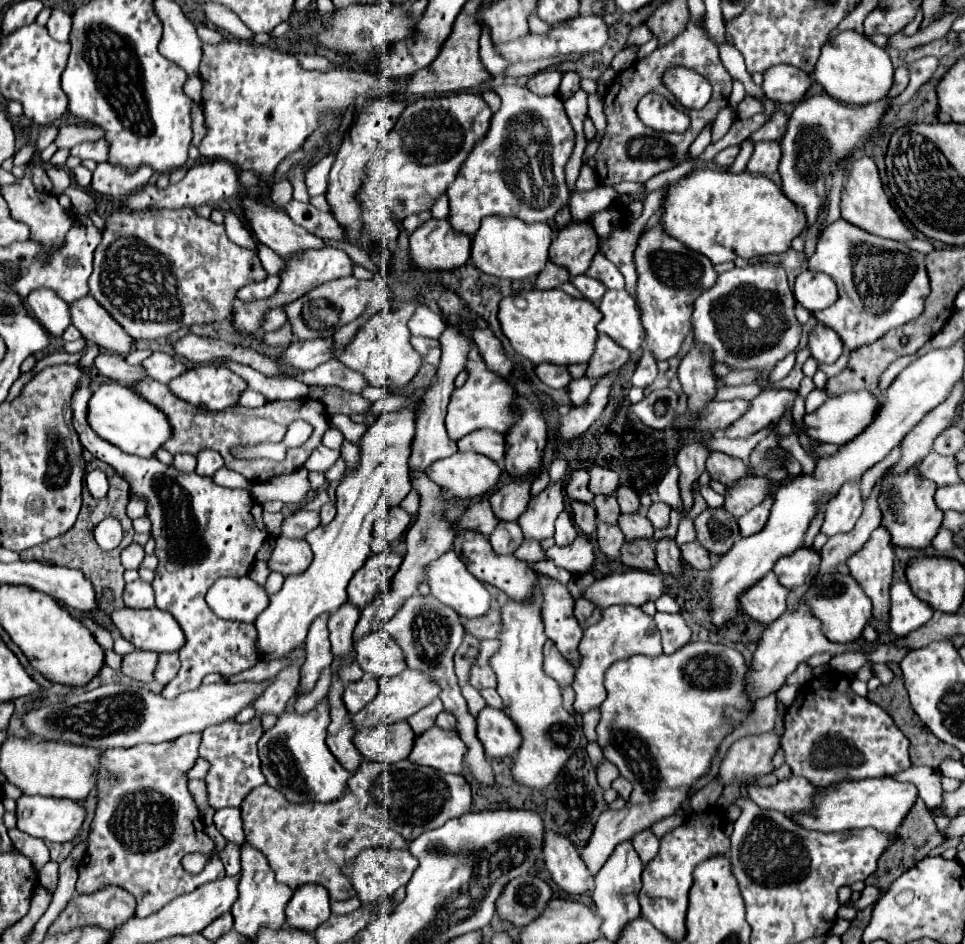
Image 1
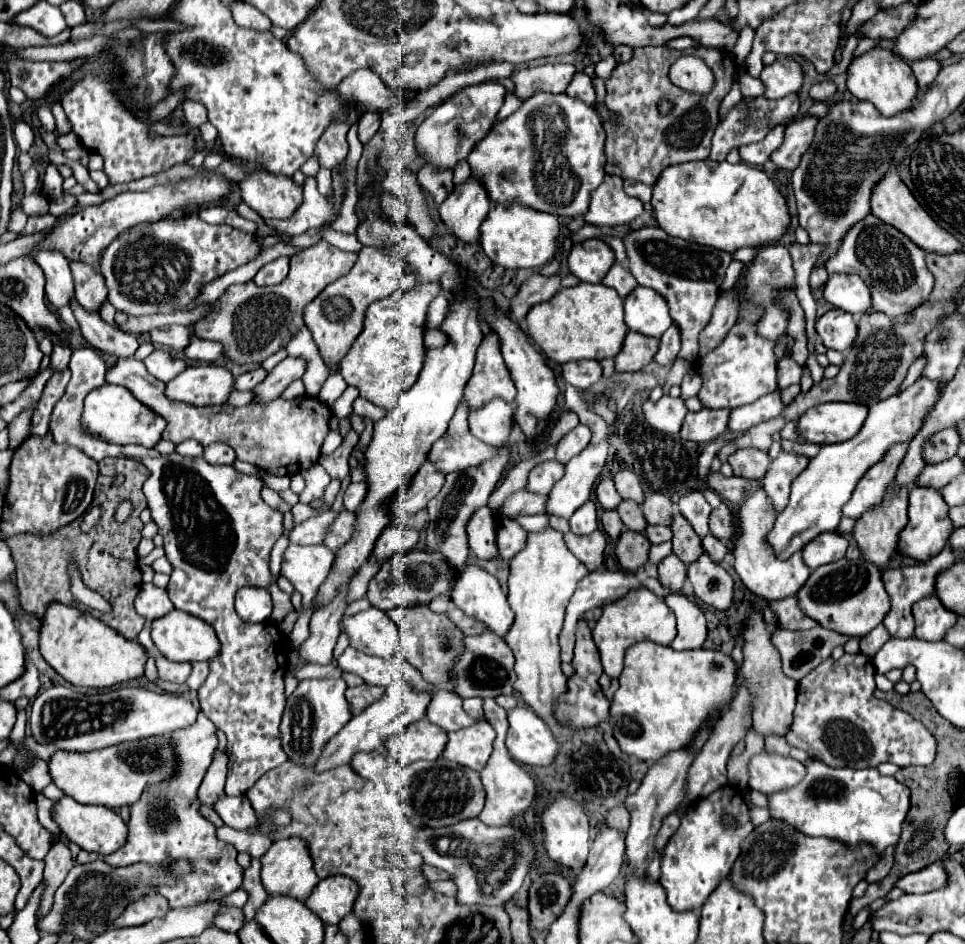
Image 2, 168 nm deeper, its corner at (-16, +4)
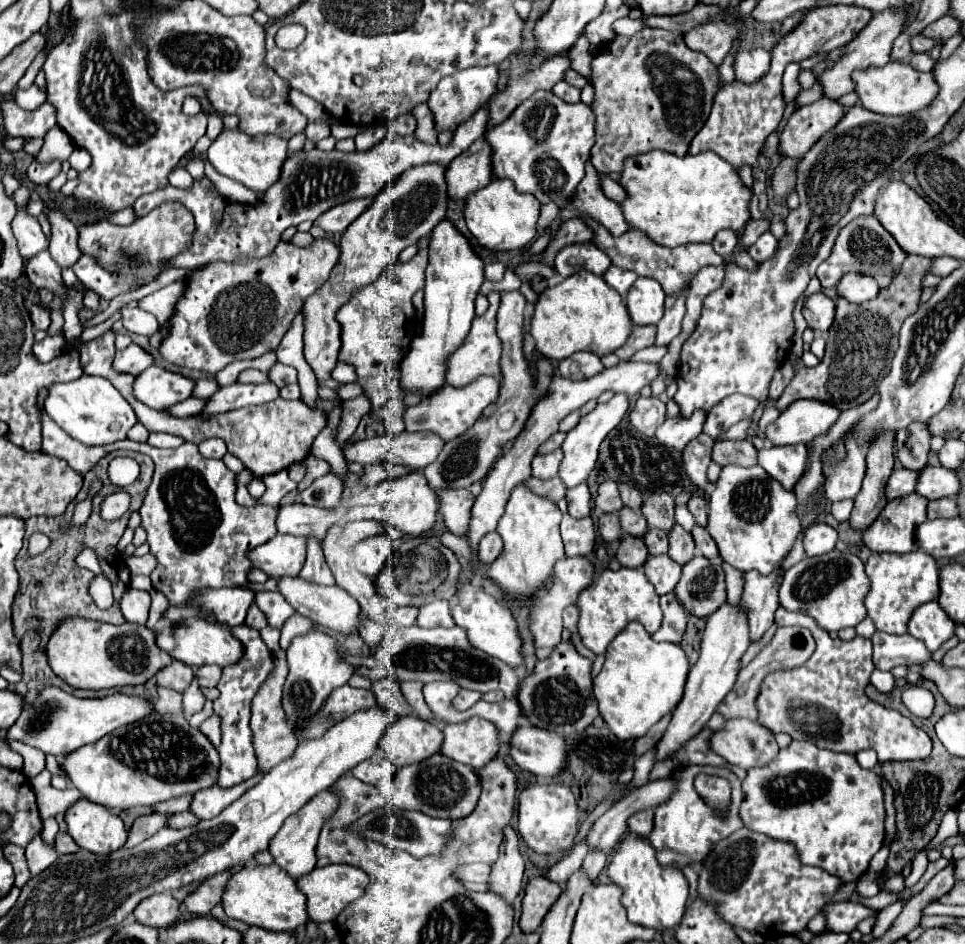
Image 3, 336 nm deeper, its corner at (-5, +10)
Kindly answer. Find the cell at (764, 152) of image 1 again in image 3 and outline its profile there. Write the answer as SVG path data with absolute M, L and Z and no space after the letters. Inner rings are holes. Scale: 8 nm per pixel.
M821 98L813 104L797 108L779 134L779 154L801 158L801 154L805 154L805 150L809 150L809 146L813 146L813 142L817 142L817 138L829 130L829 126L841 120L843 112L845 108L835 100L829 102L829 98Z

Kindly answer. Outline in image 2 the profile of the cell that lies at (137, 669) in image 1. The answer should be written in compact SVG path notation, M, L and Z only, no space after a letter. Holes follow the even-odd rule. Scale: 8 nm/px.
M158 656L156 658L156 666L158 666L158 672L160 672L160 678L162 680L178 682L178 684L184 684L186 678L192 672L192 664L188 664L188 662L182 662L182 664L180 662L170 662L164 656Z

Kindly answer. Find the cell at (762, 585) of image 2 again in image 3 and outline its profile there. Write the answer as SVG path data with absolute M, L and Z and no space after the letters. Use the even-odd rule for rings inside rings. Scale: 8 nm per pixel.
M723 466L713 492L709 494L709 534L717 542L723 562L747 572L757 570L769 576L781 568L801 532L799 518L793 518L795 494L781 490L761 466Z

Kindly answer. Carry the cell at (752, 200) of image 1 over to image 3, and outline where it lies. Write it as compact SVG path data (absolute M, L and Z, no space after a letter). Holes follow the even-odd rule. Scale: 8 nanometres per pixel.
M653 150L651 154L639 154L625 162L625 170L621 172L621 186L627 190L629 198L621 204L625 220L629 226L643 230L655 242L663 246L681 246L689 242L711 242L721 230L741 230L751 220L751 198L753 190L743 184L737 170L719 158L713 152L697 154L697 156L675 156L671 152Z

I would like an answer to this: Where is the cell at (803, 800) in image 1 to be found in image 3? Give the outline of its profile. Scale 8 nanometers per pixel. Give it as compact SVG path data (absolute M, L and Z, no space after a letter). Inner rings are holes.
M745 718L727 720L725 730L711 736L711 748L743 770L771 764L779 754L773 732Z

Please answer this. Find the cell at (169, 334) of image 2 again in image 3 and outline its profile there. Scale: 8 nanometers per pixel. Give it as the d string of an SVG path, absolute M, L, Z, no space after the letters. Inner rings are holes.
M123 306L121 314L123 314L123 326L127 332L141 334L141 336L153 336L155 332L159 332L159 322L149 312Z

